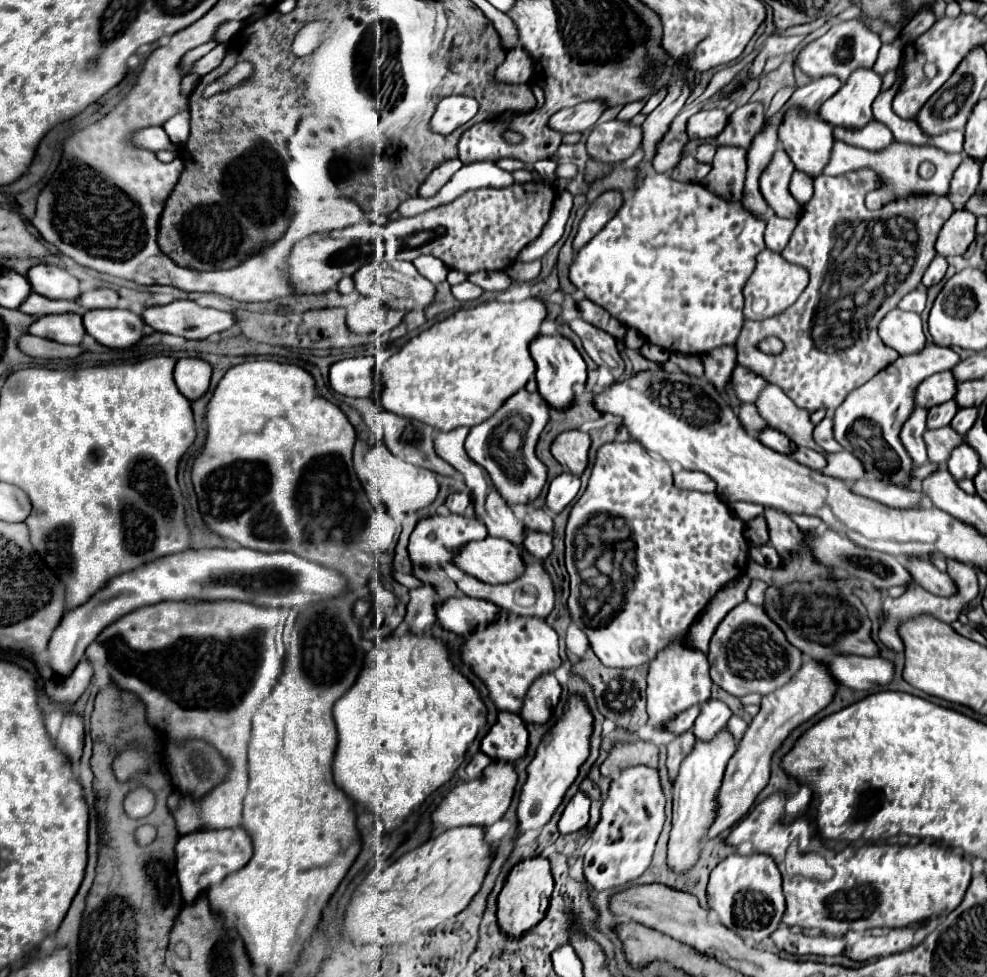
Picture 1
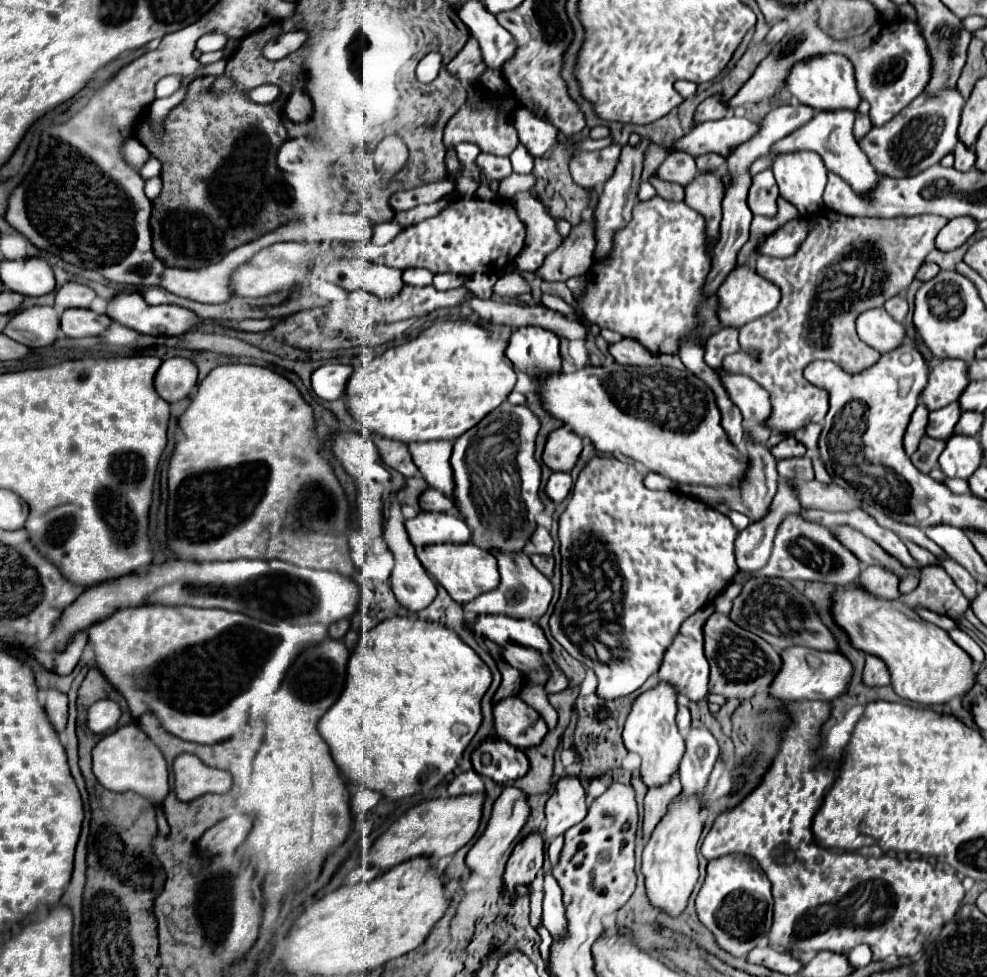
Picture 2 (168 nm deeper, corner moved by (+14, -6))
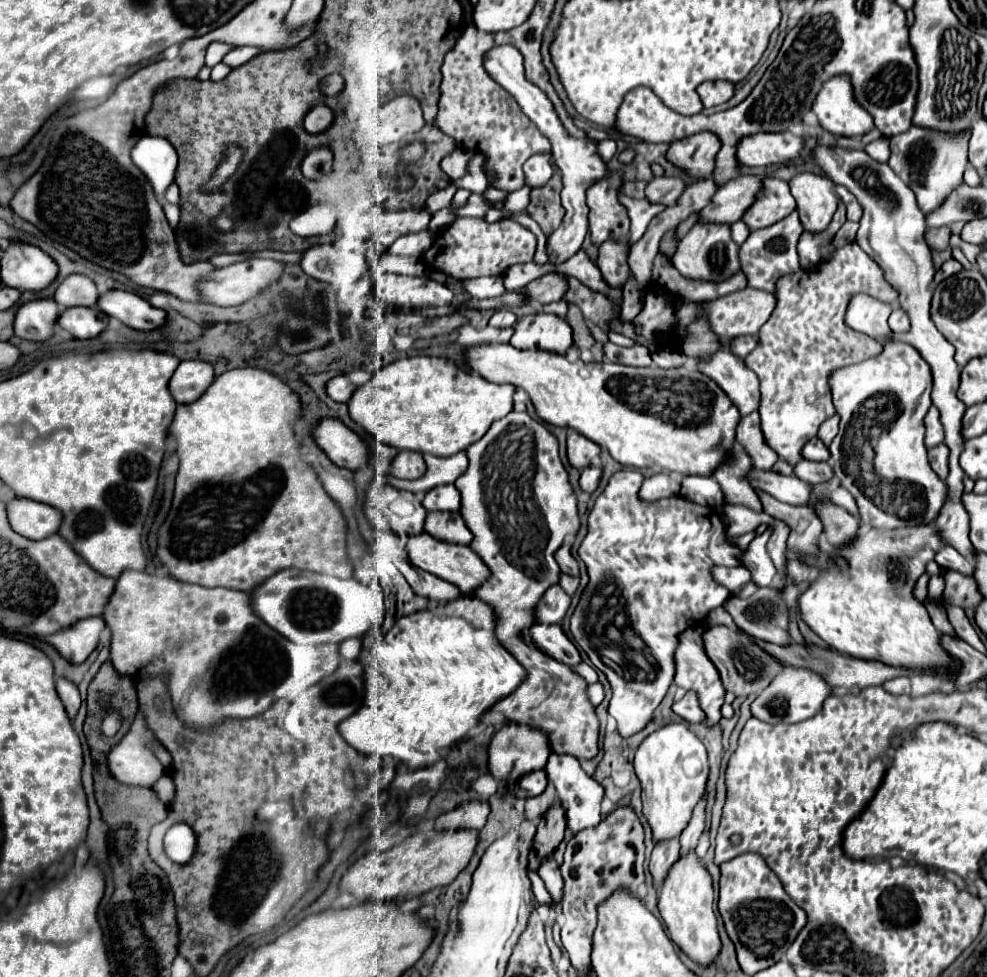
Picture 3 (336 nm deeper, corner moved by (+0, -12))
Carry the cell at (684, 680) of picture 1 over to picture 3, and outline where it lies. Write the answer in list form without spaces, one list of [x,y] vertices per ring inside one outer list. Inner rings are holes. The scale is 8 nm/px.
[[[667,724],[665,728],[655,730],[643,740],[635,752],[635,774],[641,782],[641,800],[643,816],[647,818],[653,842],[667,842],[681,836],[687,828],[695,804],[701,800],[705,782],[709,776],[709,762],[705,746],[699,738],[685,728],[685,724]]]

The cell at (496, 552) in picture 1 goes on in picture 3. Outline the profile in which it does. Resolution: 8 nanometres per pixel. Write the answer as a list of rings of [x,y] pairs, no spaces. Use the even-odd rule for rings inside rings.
[[[421,532],[415,536],[403,536],[401,542],[403,542],[403,548],[405,548],[409,562],[413,566],[459,586],[459,590],[463,594],[473,594],[473,588],[477,588],[479,584],[483,584],[489,578],[489,568],[483,564],[483,560],[469,546],[447,544],[443,540],[435,540],[433,536],[427,536],[427,532]]]

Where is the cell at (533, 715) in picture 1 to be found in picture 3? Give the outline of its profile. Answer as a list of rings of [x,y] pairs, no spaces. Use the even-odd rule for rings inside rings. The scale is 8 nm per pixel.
[[[507,724],[503,726],[499,732],[495,732],[495,736],[491,738],[489,744],[489,772],[491,776],[497,780],[499,794],[509,794],[511,784],[515,784],[519,778],[523,778],[529,772],[535,770],[543,770],[549,758],[549,742],[547,736],[541,730],[529,728],[529,726],[519,726],[519,724]]]

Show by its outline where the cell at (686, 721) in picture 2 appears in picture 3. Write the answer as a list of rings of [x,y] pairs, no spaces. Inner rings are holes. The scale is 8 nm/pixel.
[[[687,692],[681,700],[677,700],[673,704],[673,712],[679,714],[687,722],[703,722],[705,720],[705,714],[701,712],[701,706],[699,706],[695,692]]]

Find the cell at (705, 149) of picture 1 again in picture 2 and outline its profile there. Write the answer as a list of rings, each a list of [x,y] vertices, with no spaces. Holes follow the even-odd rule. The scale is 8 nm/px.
[[[671,152],[665,162],[657,168],[657,176],[669,182],[677,182],[681,186],[689,184],[697,176],[695,158],[687,152]]]

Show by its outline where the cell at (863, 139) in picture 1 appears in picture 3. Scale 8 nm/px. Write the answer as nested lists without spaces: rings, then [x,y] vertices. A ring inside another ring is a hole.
[[[909,128],[903,134],[891,138],[891,170],[915,192],[919,208],[925,212],[933,212],[943,204],[951,190],[955,190],[963,182],[963,172],[967,166],[967,142],[971,132],[965,134],[941,134],[925,128]]]

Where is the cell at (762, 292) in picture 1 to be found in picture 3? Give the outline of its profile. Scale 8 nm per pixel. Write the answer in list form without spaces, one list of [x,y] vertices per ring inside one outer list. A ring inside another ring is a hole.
[[[745,288],[733,294],[727,294],[723,298],[711,300],[711,302],[691,302],[685,298],[679,298],[679,320],[683,320],[683,326],[691,324],[691,320],[697,320],[699,316],[705,316],[707,322],[711,322],[711,330],[721,336],[721,338],[737,338],[737,336],[745,336],[745,334],[757,334],[759,328],[769,320],[773,308],[775,308],[777,300],[773,294],[765,292],[765,290],[755,290],[755,288]]]

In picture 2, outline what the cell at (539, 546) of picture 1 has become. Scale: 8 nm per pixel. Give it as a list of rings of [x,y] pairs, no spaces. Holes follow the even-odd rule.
[[[533,554],[531,556],[531,562],[533,566],[545,574],[545,576],[551,576],[553,574],[553,556],[541,556],[541,554]]]

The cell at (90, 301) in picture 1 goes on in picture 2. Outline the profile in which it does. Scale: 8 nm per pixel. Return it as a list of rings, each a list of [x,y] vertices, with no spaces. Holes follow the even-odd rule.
[[[69,282],[61,286],[55,292],[55,306],[65,310],[65,308],[91,308],[91,302],[95,300],[95,290],[83,284]]]

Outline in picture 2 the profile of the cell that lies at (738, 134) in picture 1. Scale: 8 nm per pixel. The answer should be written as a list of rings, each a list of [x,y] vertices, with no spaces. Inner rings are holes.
[[[703,154],[703,156],[697,156],[697,168],[699,172],[715,172],[719,176],[723,176],[727,172],[727,162],[725,162],[725,156],[721,154]]]

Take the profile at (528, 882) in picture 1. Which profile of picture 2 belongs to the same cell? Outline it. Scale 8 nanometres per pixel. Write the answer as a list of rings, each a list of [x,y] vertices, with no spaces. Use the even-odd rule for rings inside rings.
[[[537,832],[537,834],[529,834],[515,846],[505,866],[505,874],[503,874],[505,898],[509,900],[515,898],[517,886],[529,886],[539,874],[541,866],[543,866],[543,838]]]

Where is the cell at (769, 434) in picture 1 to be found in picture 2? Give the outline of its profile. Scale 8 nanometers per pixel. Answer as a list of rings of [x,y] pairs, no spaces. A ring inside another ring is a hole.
[[[787,436],[783,442],[779,442],[777,446],[769,448],[769,452],[781,460],[781,458],[793,458],[793,456],[803,456],[805,454],[805,446],[799,444],[793,436]]]

